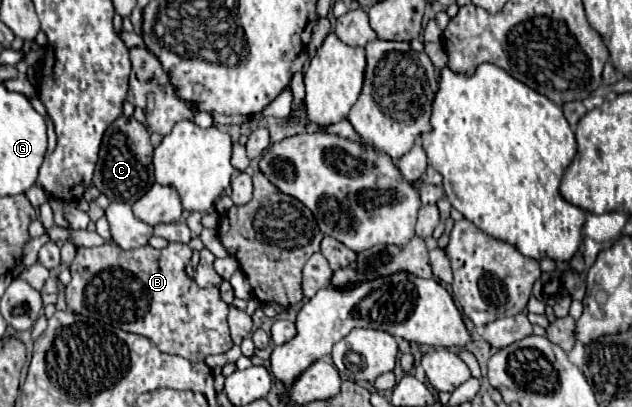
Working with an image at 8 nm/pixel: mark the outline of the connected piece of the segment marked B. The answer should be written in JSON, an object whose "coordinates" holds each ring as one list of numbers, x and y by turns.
{"coordinates":[[170,243,166,249,152,249,150,245,124,251,116,245,102,247,78,247,78,253,70,265,72,281,66,285,66,305,76,315,94,317,128,333,148,337,160,351,180,355,190,361,204,361,208,355,224,353,232,347,228,331,228,305,220,299,218,287,200,289,186,277,184,267,192,257,192,249,184,243]]}

